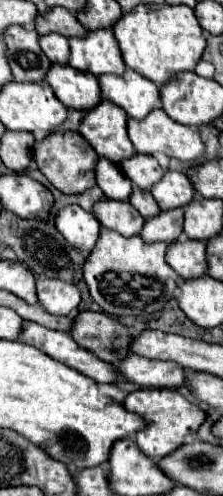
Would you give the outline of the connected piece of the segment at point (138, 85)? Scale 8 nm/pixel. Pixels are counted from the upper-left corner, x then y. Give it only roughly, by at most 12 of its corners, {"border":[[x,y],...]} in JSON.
{"border":[[132,69],[102,75],[102,97],[134,119],[160,105],[158,85]]}

